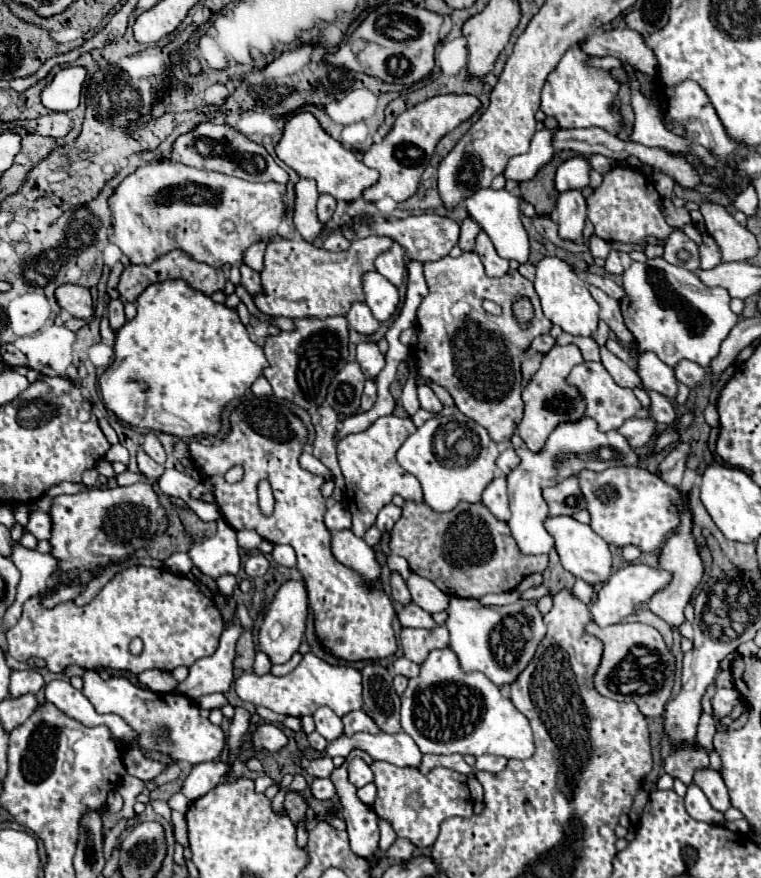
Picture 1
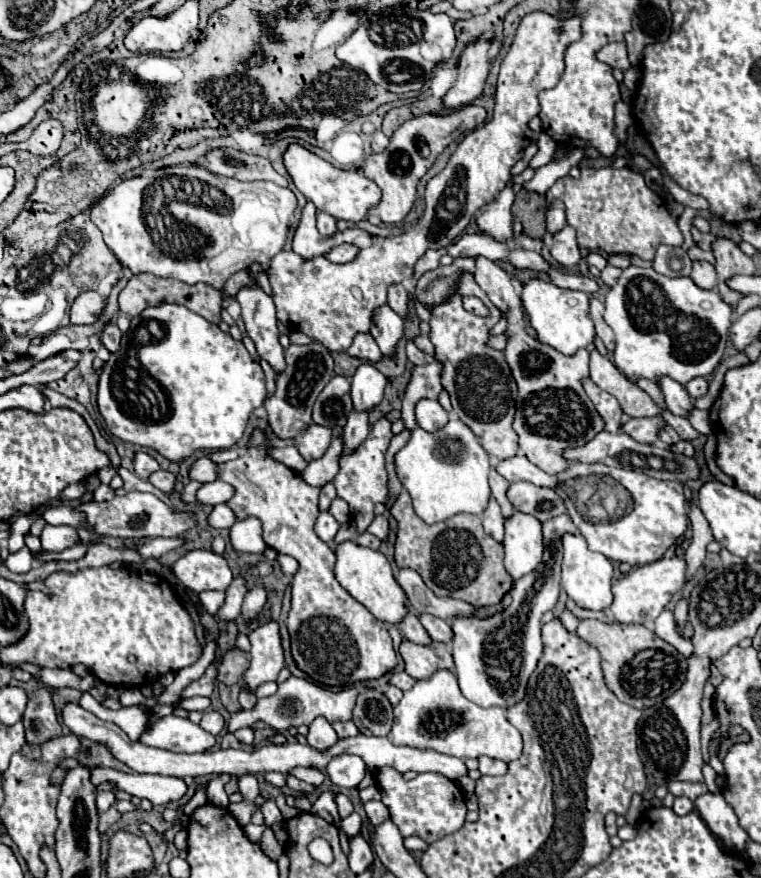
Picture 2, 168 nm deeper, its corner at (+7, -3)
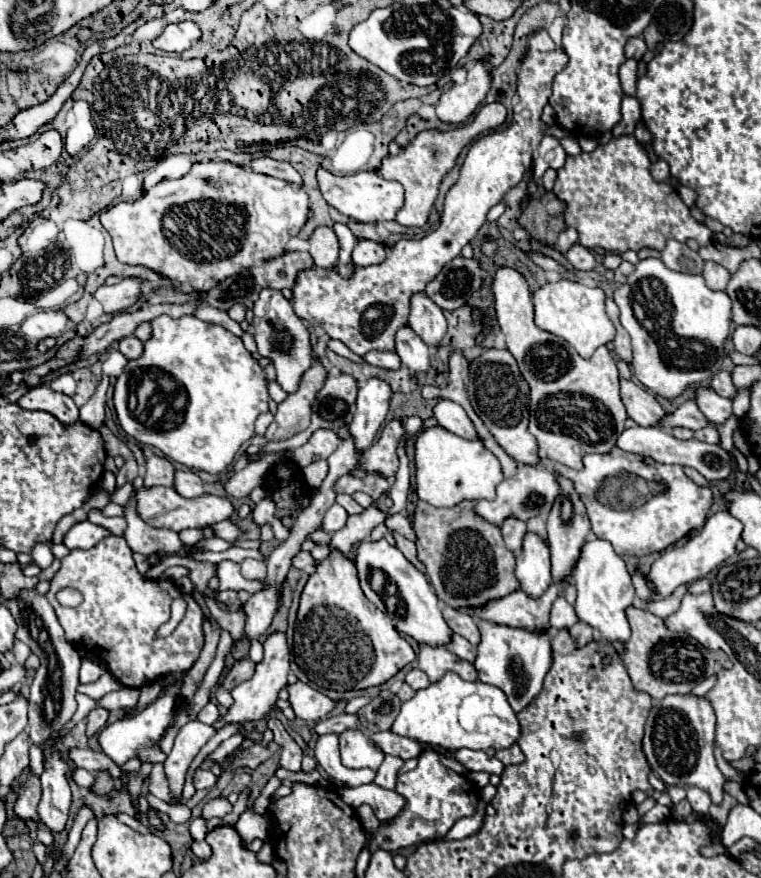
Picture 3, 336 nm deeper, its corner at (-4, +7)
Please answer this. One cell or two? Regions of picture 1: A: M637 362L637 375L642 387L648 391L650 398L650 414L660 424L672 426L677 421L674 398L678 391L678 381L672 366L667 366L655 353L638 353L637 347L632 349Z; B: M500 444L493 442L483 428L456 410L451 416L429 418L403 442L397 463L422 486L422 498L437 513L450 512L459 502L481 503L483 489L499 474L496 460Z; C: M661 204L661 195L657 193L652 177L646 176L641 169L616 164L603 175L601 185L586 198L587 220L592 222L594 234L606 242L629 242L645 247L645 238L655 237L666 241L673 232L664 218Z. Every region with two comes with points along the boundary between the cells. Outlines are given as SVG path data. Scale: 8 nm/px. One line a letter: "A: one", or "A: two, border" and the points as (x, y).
A: two, border (648, 391), (655, 389), (673, 401)
B: one
C: one

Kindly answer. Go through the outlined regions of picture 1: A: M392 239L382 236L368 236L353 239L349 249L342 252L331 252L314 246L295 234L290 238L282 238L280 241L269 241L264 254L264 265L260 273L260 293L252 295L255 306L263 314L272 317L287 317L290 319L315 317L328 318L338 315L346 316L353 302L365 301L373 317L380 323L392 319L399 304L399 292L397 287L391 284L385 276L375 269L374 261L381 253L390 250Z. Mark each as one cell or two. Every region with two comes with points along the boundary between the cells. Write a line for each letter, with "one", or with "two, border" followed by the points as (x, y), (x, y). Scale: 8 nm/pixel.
A: two, border (374, 269), (369, 269), (361, 277), (364, 300)

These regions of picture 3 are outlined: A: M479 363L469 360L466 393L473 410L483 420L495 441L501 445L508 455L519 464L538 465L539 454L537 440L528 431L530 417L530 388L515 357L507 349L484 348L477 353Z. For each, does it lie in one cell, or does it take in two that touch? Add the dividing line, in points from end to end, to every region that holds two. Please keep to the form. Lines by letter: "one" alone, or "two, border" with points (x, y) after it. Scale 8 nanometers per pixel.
A: one

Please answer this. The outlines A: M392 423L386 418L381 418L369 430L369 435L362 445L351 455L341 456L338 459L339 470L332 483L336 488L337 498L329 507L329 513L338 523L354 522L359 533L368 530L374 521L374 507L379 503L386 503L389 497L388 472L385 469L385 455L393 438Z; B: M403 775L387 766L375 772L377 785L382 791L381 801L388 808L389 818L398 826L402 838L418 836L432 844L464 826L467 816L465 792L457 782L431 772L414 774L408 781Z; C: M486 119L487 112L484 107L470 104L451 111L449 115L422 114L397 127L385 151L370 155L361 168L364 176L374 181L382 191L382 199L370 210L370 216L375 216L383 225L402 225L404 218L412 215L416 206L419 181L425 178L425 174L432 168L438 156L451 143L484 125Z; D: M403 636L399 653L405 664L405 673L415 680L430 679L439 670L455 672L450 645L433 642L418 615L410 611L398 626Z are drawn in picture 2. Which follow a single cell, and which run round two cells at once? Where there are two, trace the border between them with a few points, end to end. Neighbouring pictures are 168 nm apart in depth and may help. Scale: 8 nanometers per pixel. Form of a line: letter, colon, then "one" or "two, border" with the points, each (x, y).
A: two, border (337, 498), (341, 498), (348, 505), (351, 519)
B: one
C: one
D: two, border (404, 639), (425, 645), (430, 644), (432, 641)

